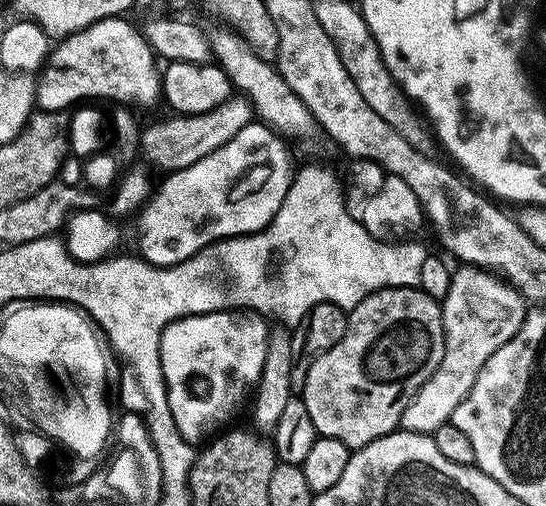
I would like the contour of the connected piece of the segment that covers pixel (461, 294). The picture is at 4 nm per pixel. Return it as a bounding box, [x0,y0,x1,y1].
[400,264,528,436]

